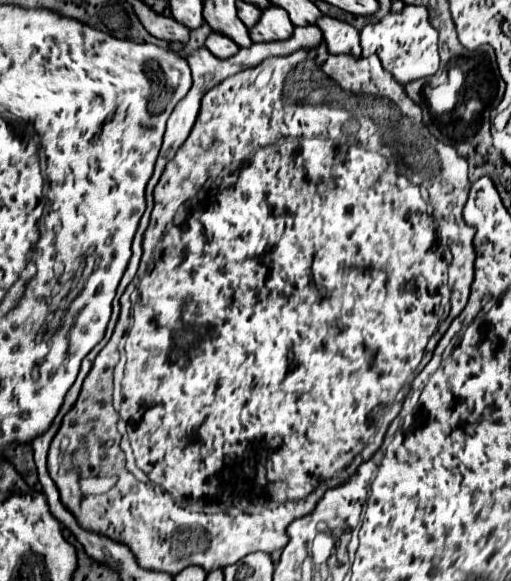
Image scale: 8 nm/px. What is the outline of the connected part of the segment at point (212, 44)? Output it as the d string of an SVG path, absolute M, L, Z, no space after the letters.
M212 32L206 40L206 48L212 52L212 54L218 54L220 58L228 58L230 54L236 54L238 52L238 44L234 44L228 36L220 34L220 32Z

